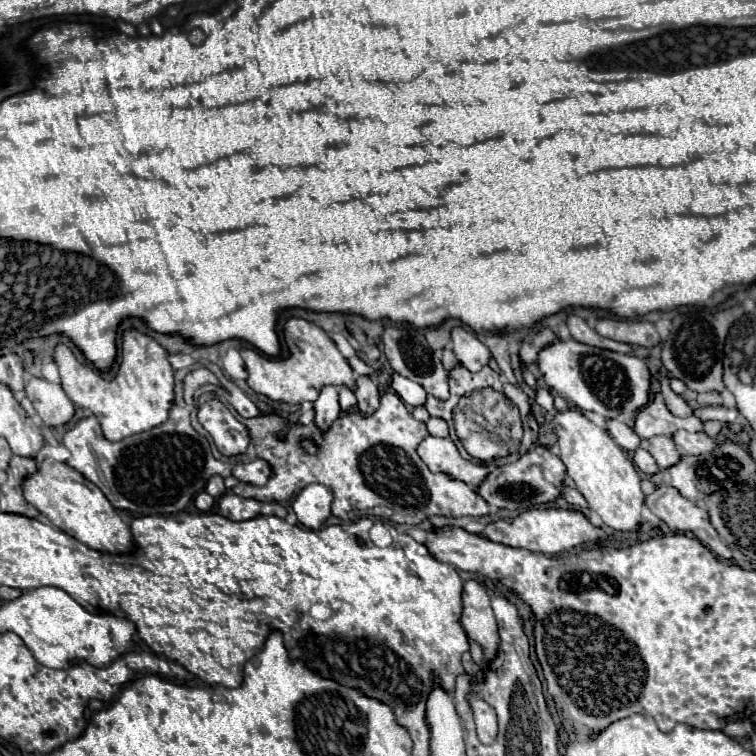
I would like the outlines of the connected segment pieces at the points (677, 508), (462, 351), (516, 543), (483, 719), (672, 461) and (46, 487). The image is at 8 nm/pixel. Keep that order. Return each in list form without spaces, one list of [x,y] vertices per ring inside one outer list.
[[[669,486],[657,488],[655,492],[647,494],[645,504],[671,530],[681,530],[681,532],[691,530],[713,554],[717,554],[723,560],[733,560],[733,552],[727,548],[727,544],[717,536],[715,528],[709,524],[705,508],[699,508],[693,502],[685,500],[675,488]]]
[[[455,328],[453,334],[453,350],[457,354],[457,360],[469,370],[469,372],[479,372],[489,360],[491,352],[485,344],[481,344],[473,334],[469,334],[463,328]]]
[[[527,510],[511,520],[505,518],[505,520],[487,524],[479,536],[497,544],[511,546],[511,548],[527,548],[531,552],[559,554],[575,546],[581,546],[585,542],[599,540],[605,536],[605,532],[601,528],[595,528],[581,512],[575,512],[575,510]]]
[[[471,696],[471,708],[475,714],[475,724],[477,724],[477,734],[483,744],[493,744],[497,736],[497,714],[489,704],[485,704],[481,698]]]
[[[653,436],[647,440],[641,440],[641,448],[645,448],[655,458],[659,468],[671,468],[681,460],[681,452],[677,450],[675,442],[667,436]]]
[[[51,458],[43,460],[39,472],[25,480],[23,492],[29,504],[33,504],[53,526],[83,542],[85,546],[105,554],[133,554],[137,550],[129,524],[115,512],[103,492],[67,464],[55,462]]]

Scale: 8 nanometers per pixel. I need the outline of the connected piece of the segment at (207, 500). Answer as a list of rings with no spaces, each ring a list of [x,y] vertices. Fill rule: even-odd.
[[[199,492],[197,498],[195,498],[195,506],[197,506],[201,512],[211,512],[213,506],[215,506],[215,500],[213,500],[213,496],[209,496],[207,492]]]

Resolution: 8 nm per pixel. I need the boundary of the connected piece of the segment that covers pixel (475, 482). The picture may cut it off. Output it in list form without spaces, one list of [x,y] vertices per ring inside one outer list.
[[[427,436],[419,448],[417,454],[421,460],[429,466],[431,472],[443,472],[453,480],[461,480],[471,488],[479,488],[485,476],[489,474],[489,468],[479,462],[471,462],[461,458],[451,438],[433,438]]]

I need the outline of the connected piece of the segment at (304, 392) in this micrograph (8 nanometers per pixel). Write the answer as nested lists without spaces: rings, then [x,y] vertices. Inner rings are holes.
[[[289,318],[285,324],[285,342],[291,350],[291,356],[287,360],[275,360],[269,356],[263,356],[253,350],[241,350],[241,356],[247,366],[247,384],[257,392],[263,394],[275,402],[285,404],[301,404],[305,400],[315,402],[323,386],[347,386],[351,392],[355,392],[355,376],[349,366],[349,362],[343,358],[343,354],[337,350],[335,342],[317,328],[315,324],[309,324],[301,318]]]

